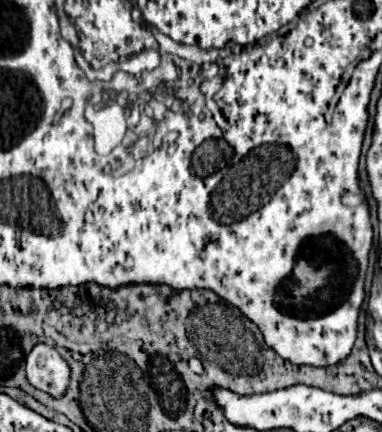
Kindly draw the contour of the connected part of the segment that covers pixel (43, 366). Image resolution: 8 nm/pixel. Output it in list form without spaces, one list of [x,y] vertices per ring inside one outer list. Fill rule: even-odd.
[[[36,344],[24,359],[26,376],[32,386],[60,398],[70,380],[70,368],[48,344]]]

